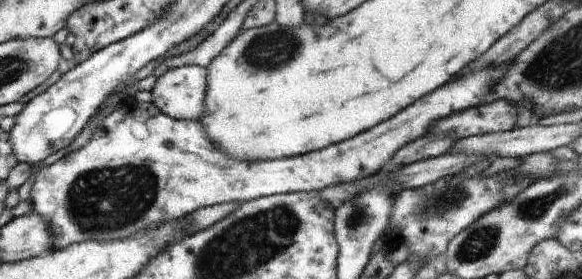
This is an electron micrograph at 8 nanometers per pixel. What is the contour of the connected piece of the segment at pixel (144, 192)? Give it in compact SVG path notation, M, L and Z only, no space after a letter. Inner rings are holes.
M502 64L499 68L487 67L463 78L451 79L435 91L410 103L393 117L341 143L293 158L260 162L231 158L208 138L201 122L176 120L157 109L152 101L141 103L131 97L121 101L116 109L105 115L105 121L99 122L83 147L51 163L47 169L41 167L41 171L37 171L35 175L27 201L31 202L32 211L48 223L53 234L53 248L60 250L83 242L108 242L110 239L122 240L137 236L142 231L152 230L161 224L181 221L188 214L205 206L231 202L242 204L249 200L287 192L318 192L324 187L363 179L386 169L391 156L400 147L428 133L432 123L465 108L483 104L484 95L488 94L492 85L502 78L502 75L505 75L508 65Z

